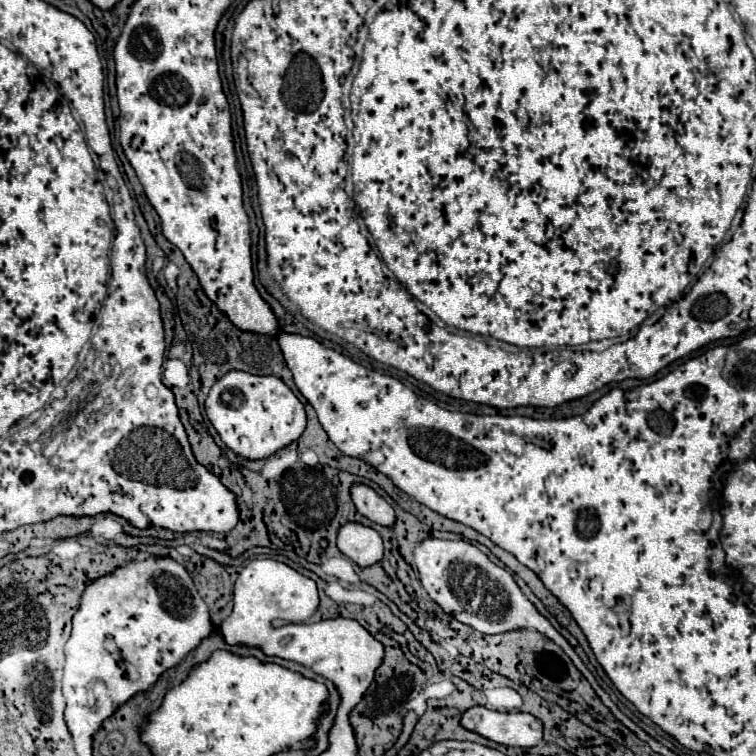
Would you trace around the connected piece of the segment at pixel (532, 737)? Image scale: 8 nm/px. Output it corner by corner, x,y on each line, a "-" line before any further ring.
471,707
463,713
461,725
509,747
535,747
543,739
543,721
529,713
501,713
487,707

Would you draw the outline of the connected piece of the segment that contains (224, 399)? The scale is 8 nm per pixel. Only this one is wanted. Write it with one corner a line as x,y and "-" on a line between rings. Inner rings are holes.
229,371
209,391
205,411
223,443
247,459
263,459
297,441
305,431
305,407
297,395
273,375

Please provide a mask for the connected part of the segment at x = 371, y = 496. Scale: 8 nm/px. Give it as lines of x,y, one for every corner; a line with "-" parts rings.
353,485
351,499
353,499
357,511
361,515
365,515
367,519
371,519
379,525
385,525
385,527
391,527
395,523
393,507
381,495
377,495
377,491
371,489
369,485

